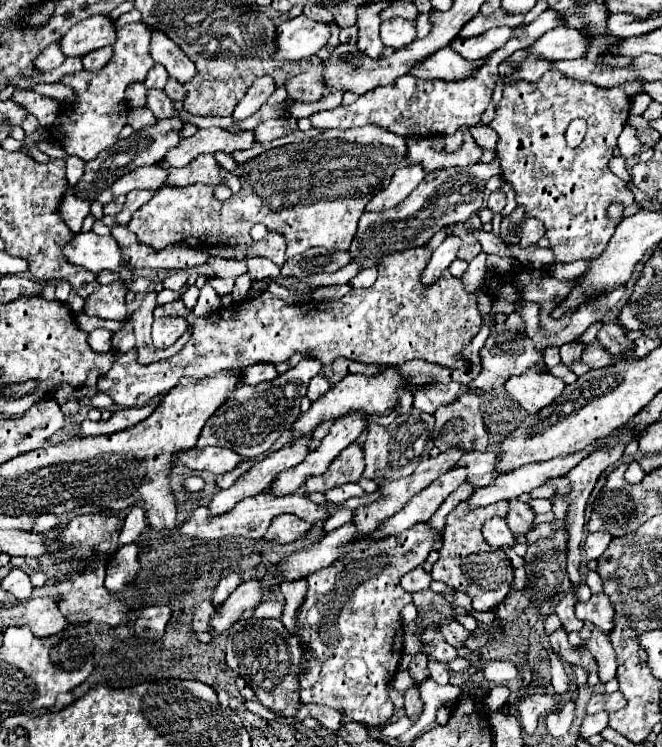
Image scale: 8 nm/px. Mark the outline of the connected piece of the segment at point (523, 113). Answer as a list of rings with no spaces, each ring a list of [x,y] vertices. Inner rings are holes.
[[[549,70],[537,82],[517,82],[507,84],[503,90],[503,100],[495,110],[495,118],[489,126],[497,132],[497,158],[501,162],[501,176],[511,184],[517,206],[525,208],[527,218],[537,218],[547,226],[547,238],[551,240],[551,250],[555,254],[555,262],[575,262],[597,258],[601,250],[605,250],[609,238],[615,232],[615,222],[609,220],[607,208],[613,202],[621,202],[623,206],[633,204],[633,192],[625,186],[625,182],[609,170],[609,160],[613,158],[613,150],[617,148],[617,138],[627,122],[627,114],[631,108],[631,96],[625,94],[623,88],[617,90],[601,90],[589,82],[565,78],[559,70]],[[585,118],[589,124],[587,136],[583,144],[577,148],[565,146],[565,130],[571,120]]]

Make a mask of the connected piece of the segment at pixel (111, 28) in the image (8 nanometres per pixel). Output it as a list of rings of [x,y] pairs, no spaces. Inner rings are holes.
[[[89,16],[87,20],[75,24],[61,40],[59,48],[65,56],[83,58],[85,54],[111,46],[115,38],[115,24],[107,16]]]

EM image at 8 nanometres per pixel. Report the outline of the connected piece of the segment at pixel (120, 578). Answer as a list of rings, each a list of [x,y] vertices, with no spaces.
[[[127,544],[111,556],[107,562],[107,572],[105,576],[105,588],[107,590],[123,590],[131,584],[135,574],[141,570],[141,564],[137,562],[139,546]]]

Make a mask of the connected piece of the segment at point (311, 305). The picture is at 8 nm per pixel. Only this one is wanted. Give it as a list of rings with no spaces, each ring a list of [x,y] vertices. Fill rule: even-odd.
[[[411,248],[403,252],[393,252],[381,258],[379,262],[379,276],[377,282],[363,290],[351,290],[347,296],[331,302],[305,302],[289,306],[281,298],[275,298],[271,292],[255,292],[249,294],[241,302],[233,302],[225,308],[219,308],[207,316],[193,316],[185,308],[181,300],[175,300],[171,304],[159,306],[159,314],[163,316],[179,316],[187,320],[187,326],[191,328],[191,338],[183,346],[181,352],[177,352],[169,360],[161,360],[149,366],[141,366],[135,360],[135,350],[119,356],[111,370],[97,380],[97,392],[107,394],[117,406],[123,408],[139,408],[149,404],[155,396],[167,393],[177,386],[181,378],[205,378],[215,376],[217,372],[241,372],[247,366],[253,364],[279,364],[287,362],[295,352],[301,356],[309,356],[319,360],[321,364],[333,364],[337,358],[347,358],[361,364],[375,364],[375,366],[401,366],[407,360],[421,358],[429,364],[445,366],[445,368],[461,368],[465,362],[457,356],[479,332],[481,328],[481,314],[477,310],[477,296],[467,294],[463,288],[463,282],[453,278],[449,270],[441,274],[441,278],[425,288],[419,282],[421,272],[425,270],[429,262],[429,248]]]

